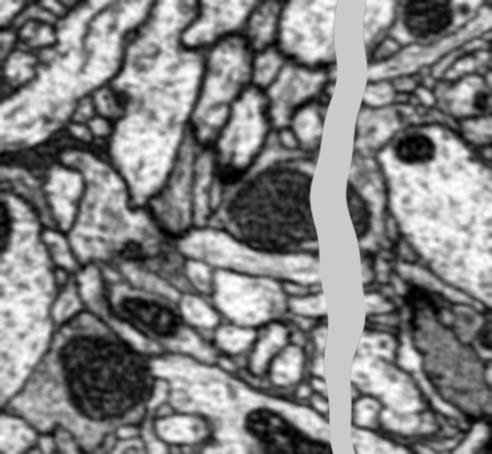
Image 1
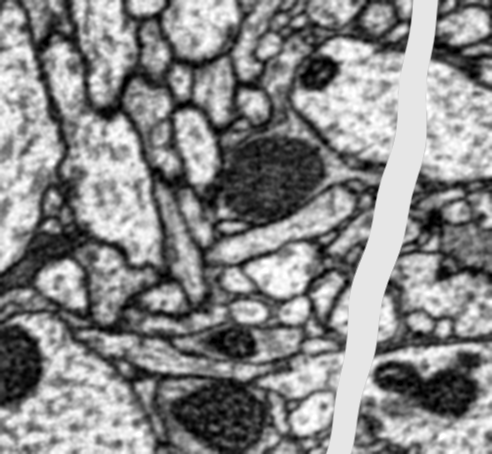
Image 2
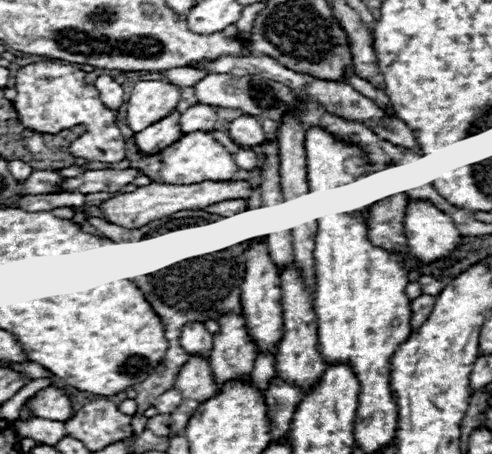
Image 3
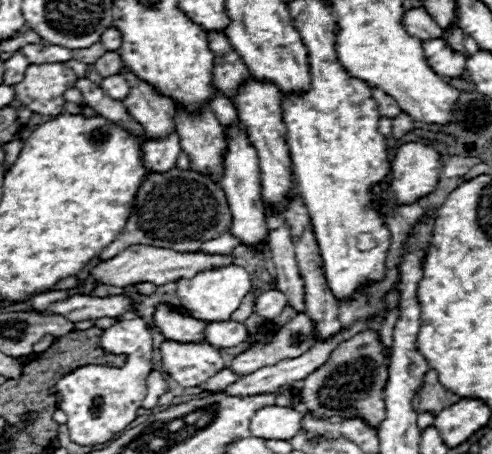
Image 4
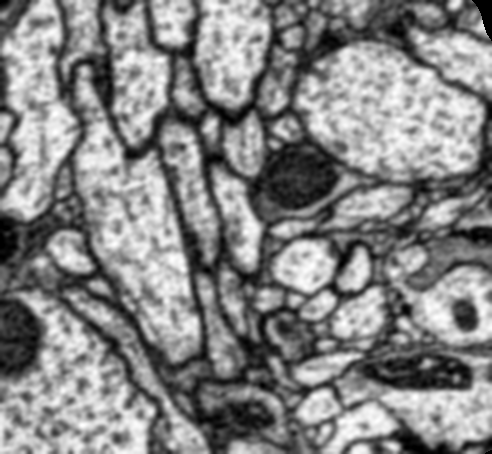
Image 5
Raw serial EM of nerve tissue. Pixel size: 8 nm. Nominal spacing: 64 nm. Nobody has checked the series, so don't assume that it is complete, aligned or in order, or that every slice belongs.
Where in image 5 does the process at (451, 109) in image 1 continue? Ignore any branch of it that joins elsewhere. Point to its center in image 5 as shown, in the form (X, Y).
(361, 6)

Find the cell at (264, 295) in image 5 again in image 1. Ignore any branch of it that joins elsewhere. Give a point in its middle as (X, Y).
(198, 313)

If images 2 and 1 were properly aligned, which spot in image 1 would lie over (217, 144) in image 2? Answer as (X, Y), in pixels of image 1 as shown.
(257, 152)

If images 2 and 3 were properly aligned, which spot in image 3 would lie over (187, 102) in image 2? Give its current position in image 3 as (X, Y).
(261, 364)

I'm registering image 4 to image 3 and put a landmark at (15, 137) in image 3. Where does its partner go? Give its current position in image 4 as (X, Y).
(52, 374)

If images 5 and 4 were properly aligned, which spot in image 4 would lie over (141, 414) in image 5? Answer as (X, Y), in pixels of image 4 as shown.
(427, 340)

